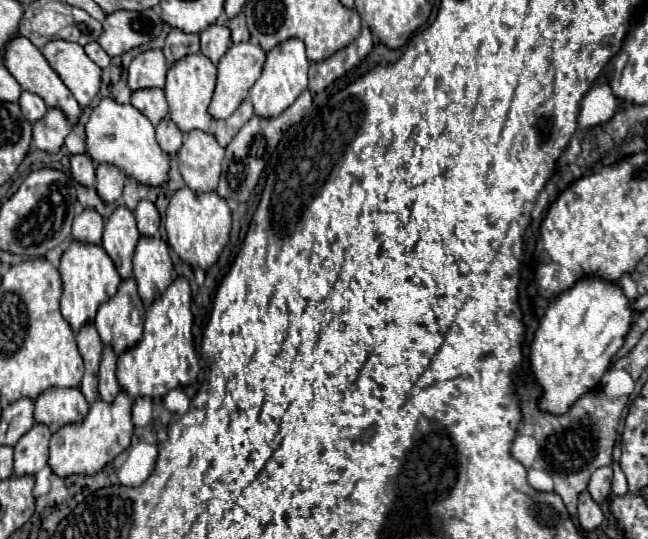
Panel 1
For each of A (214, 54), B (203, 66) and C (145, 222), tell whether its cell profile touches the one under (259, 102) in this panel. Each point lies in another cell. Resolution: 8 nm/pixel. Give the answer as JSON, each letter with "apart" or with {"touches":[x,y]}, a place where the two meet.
{"A":"apart","B":"apart","C":"apart"}

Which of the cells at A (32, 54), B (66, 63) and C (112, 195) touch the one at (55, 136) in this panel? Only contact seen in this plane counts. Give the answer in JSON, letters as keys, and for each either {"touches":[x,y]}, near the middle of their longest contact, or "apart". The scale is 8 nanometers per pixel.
{"A":{"touches":[63,113]},"B":"apart","C":"apart"}

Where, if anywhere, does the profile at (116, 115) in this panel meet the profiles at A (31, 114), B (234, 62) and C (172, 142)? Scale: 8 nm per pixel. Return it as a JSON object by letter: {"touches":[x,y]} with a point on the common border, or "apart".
{"A":"apart","B":"apart","C":{"touches":[158,143]}}

